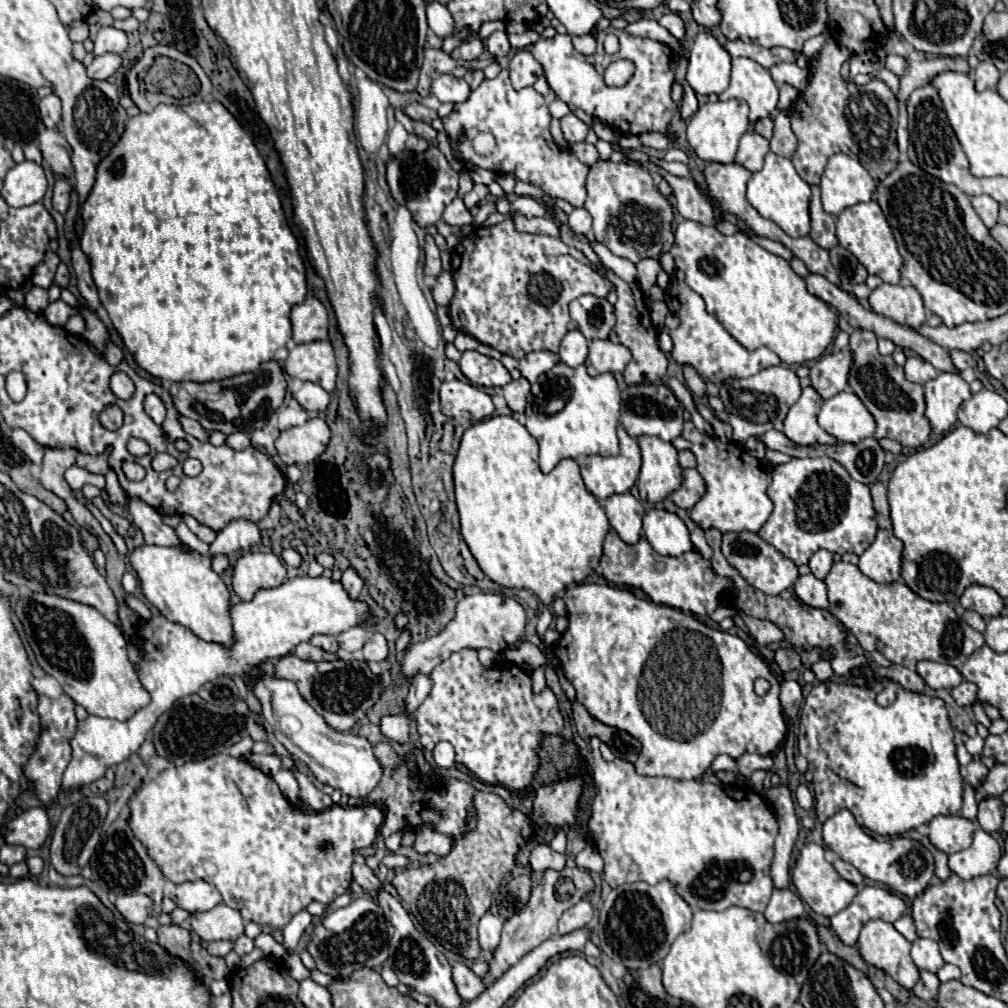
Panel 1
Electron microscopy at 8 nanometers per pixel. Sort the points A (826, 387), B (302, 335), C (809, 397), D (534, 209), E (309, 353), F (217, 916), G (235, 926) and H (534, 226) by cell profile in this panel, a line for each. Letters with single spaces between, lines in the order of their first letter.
A
B
C
D
E
F G
H

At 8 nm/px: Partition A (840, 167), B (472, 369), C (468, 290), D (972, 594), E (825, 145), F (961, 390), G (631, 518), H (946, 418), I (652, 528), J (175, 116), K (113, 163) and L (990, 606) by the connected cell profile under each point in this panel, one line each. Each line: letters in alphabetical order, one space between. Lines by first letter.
A
B
C
D L
E
F H
G
I
J K

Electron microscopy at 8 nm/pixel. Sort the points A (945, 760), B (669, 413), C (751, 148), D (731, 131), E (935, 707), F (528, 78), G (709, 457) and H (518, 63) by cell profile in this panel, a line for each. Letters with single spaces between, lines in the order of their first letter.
A E
B
C
D
F H
G

